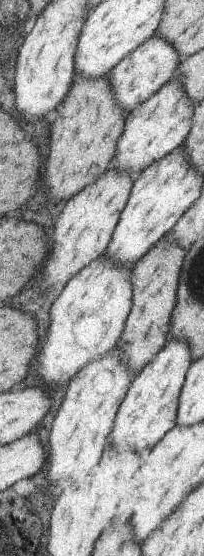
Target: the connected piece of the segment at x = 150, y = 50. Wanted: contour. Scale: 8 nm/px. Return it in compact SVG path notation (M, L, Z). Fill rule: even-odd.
M152 37L123 58L109 73L114 100L130 113L138 109L140 104L144 104L177 76L178 66L182 64L183 59L182 54L164 38Z

